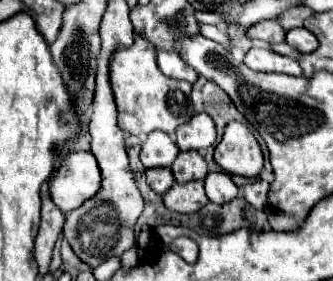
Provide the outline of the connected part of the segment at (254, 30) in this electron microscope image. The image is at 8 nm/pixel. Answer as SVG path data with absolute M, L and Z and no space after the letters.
M263 20L257 22L255 26L249 28L249 36L269 42L269 44L279 44L285 42L285 30L281 28L281 24L277 20Z

